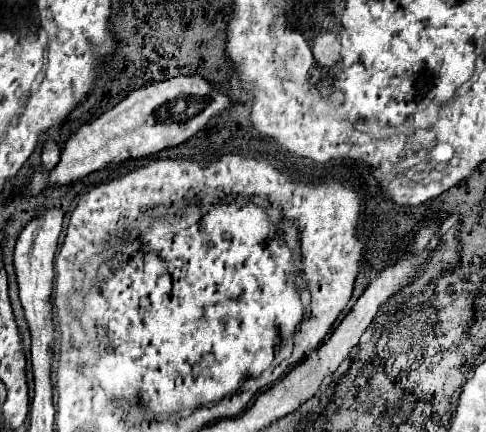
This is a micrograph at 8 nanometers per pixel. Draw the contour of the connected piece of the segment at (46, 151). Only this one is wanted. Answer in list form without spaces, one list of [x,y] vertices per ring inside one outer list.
[[[47,141],[45,143],[45,147],[43,147],[43,155],[41,155],[41,159],[43,159],[43,169],[47,169],[47,171],[51,171],[55,165],[57,165],[57,161],[59,161],[59,155],[61,155],[61,151],[59,151],[59,147],[55,145],[55,141]]]

